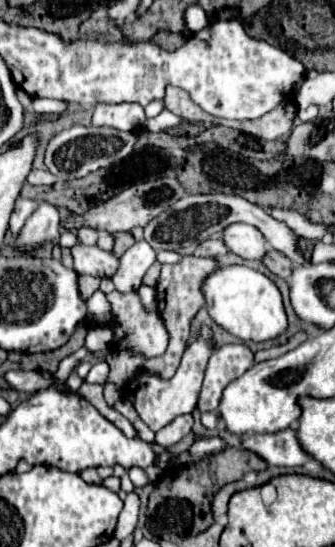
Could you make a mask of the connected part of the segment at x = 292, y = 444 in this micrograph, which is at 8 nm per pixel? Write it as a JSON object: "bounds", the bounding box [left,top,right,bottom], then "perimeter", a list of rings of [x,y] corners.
{"bounds":[241,428,311,466],"perimeter":[[[285,428],[283,432],[273,434],[243,436],[241,446],[259,454],[271,466],[303,466],[311,458],[307,452],[303,452],[303,446],[295,436],[295,428]]]}

